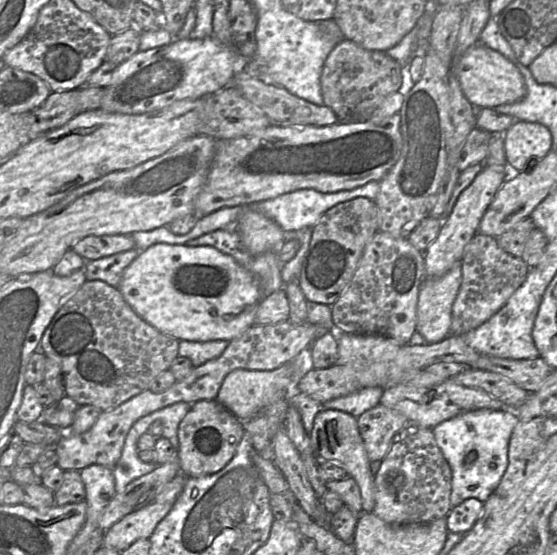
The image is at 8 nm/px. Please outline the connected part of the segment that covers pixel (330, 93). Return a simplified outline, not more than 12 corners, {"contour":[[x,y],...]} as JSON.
{"contour":[[339,42],[321,73],[339,122],[371,118],[402,86],[384,51]]}

